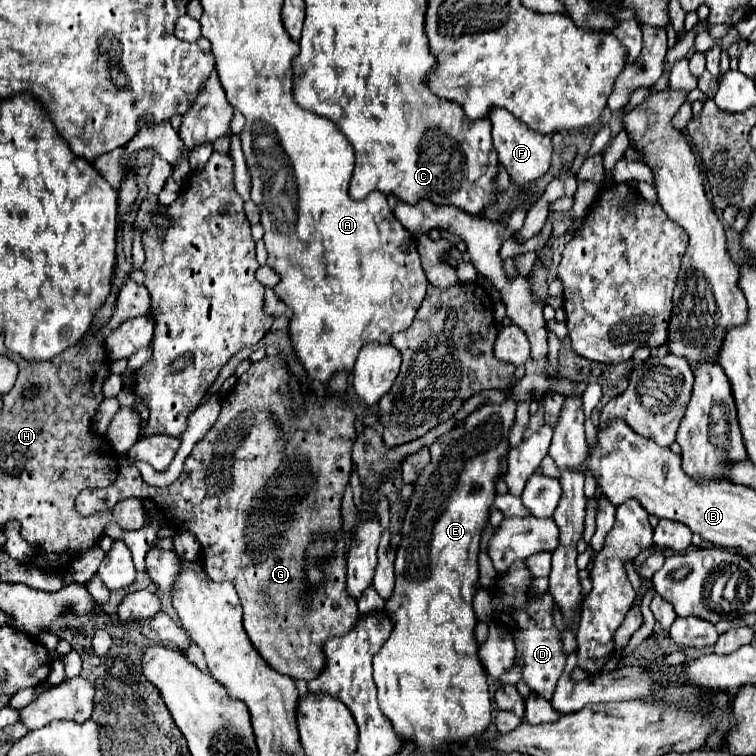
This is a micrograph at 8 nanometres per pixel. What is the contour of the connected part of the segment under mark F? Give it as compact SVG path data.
M493 107L489 111L489 119L493 123L493 147L499 155L499 163L507 169L513 183L527 185L535 179L539 179L547 169L551 161L551 135L537 135L535 131L529 131L525 123L517 121L509 111L501 107Z

